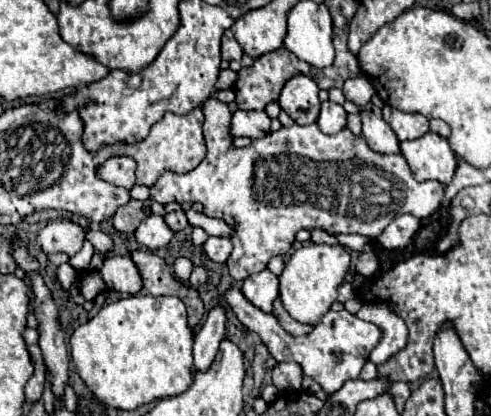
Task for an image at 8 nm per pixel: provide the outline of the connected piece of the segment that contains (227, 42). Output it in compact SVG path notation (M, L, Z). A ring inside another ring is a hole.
M226 31L226 33L222 35L222 59L226 59L226 61L232 61L232 59L240 61L242 55L244 55L242 47L240 47L238 41L234 39L234 35L232 35L230 31Z

